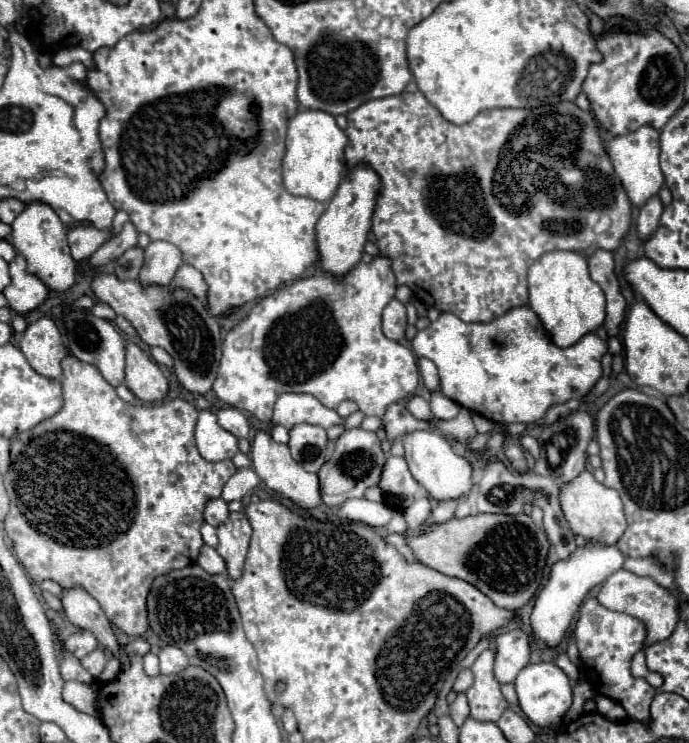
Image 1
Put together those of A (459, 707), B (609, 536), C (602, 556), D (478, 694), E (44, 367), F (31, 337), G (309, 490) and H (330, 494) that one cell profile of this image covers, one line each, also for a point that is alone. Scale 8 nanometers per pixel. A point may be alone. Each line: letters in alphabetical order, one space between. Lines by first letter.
A
B
C
D
E F
G
H

